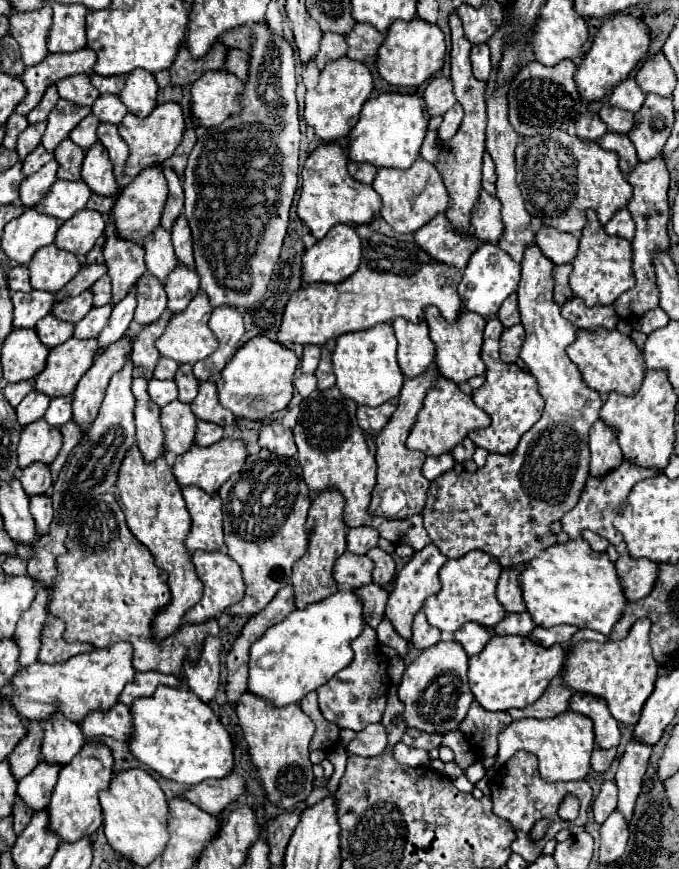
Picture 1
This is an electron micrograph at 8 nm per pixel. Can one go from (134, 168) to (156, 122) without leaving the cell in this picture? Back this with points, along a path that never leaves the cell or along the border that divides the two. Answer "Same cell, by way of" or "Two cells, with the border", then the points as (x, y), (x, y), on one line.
Same cell, by way of (135, 149)

